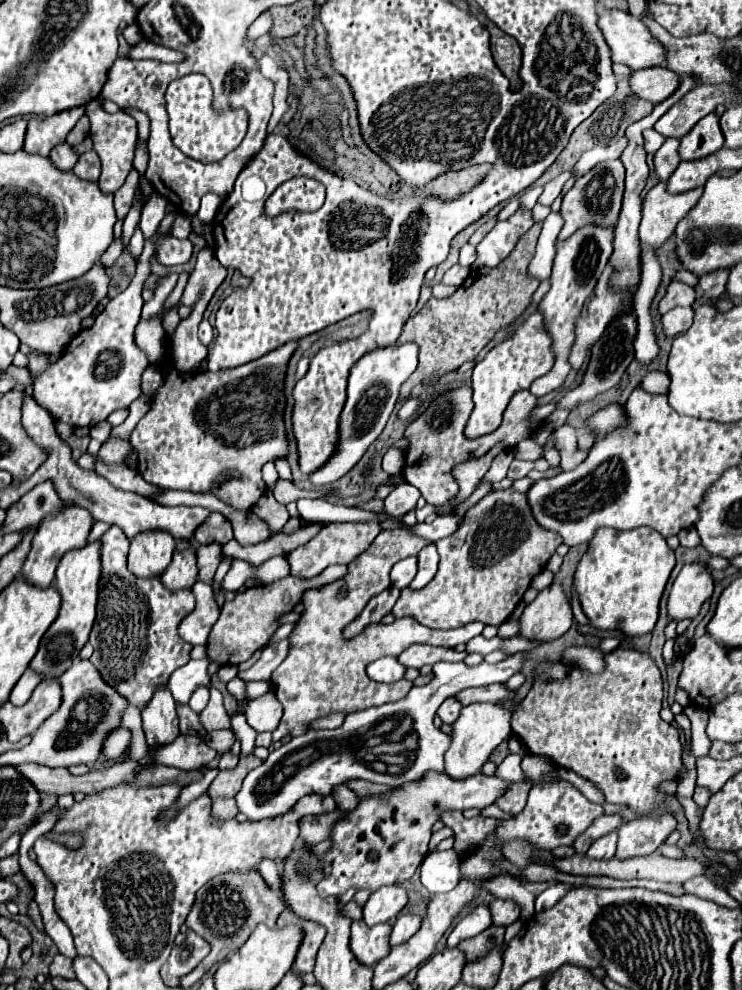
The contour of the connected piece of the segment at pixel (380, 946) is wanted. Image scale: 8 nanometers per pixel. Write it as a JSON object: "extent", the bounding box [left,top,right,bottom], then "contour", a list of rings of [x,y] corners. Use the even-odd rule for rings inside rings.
{"extent":[350,921,390,967],"contour":[[[364,921],[352,923],[352,937],[350,937],[350,951],[354,953],[356,961],[364,967],[374,967],[384,955],[388,955],[390,945],[390,923],[380,923],[376,927],[366,927]]]}

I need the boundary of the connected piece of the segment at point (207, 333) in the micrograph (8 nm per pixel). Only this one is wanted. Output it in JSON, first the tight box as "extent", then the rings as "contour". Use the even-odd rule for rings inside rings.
{"extent":[198,319,214,345],"contour":[[[204,319],[202,323],[200,323],[200,331],[198,331],[198,339],[202,341],[202,345],[210,345],[210,343],[214,340],[214,328],[211,323],[208,323],[208,320]]]}

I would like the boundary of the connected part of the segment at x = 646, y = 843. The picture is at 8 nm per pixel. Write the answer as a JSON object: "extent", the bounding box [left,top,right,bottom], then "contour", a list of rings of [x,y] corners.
{"extent":[616,813,676,859],"contour":[[[670,813],[648,815],[626,821],[618,829],[616,857],[630,859],[630,857],[652,855],[674,829],[676,829],[676,819]]]}

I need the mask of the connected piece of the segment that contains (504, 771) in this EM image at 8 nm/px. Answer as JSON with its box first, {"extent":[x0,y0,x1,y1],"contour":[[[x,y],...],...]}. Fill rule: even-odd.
{"extent":[496,755,524,781],"contour":[[[508,755],[498,767],[496,767],[496,777],[500,779],[508,779],[508,781],[520,781],[524,779],[524,773],[520,769],[520,761],[522,757],[520,755]]]}

